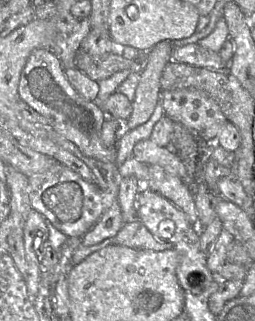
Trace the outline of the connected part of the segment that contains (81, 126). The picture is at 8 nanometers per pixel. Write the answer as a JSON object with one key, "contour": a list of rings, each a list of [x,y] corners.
{"contour":[[[47,48],[34,49],[20,74],[20,98],[39,114],[53,120],[53,128],[77,145],[81,152],[104,162],[116,162],[117,147],[107,147],[101,140],[106,114],[96,101],[81,96],[68,81],[60,57]]]}

